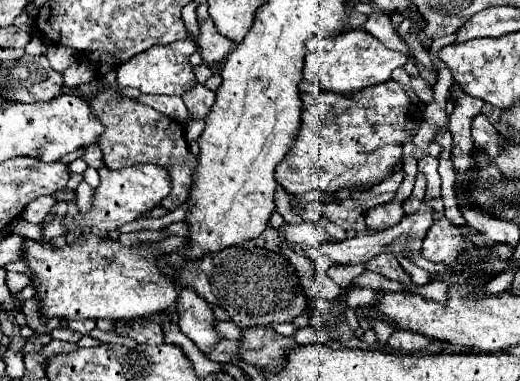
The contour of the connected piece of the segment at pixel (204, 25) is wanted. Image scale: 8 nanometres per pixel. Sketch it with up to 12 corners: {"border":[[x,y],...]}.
{"border":[[211,17],[199,19],[195,39],[207,65],[221,63],[233,41],[217,33]]}

